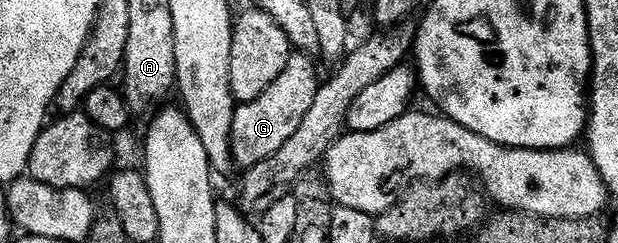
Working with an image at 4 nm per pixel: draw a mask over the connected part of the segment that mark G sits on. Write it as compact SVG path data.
M293 54L282 77L278 77L262 97L237 106L232 126L232 158L237 164L241 163L241 168L247 169L258 165L258 161L266 161L266 157L278 153L278 149L294 137L316 96L318 78L312 63L313 60L305 54Z

